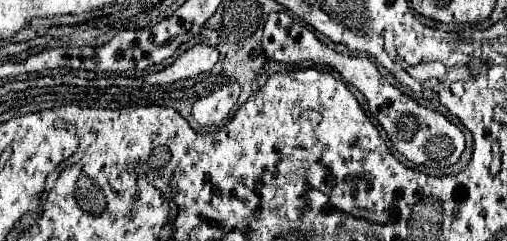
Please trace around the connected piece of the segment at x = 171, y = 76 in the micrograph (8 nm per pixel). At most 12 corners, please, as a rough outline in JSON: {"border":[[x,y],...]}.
{"border":[[198,43],[172,65],[148,73],[156,85],[208,73],[218,49]]}

